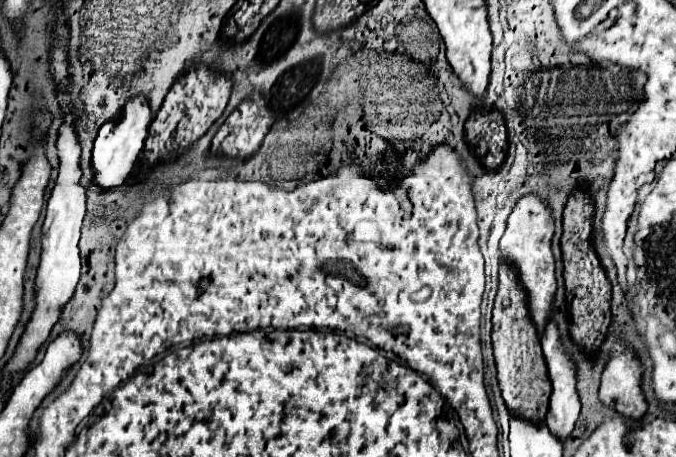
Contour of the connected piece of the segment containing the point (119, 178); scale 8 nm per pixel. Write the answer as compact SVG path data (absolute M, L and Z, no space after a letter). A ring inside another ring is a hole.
M136 97L128 101L122 109L122 119L108 121L100 127L100 133L94 141L92 149L92 169L94 169L94 185L100 187L102 191L110 191L118 185L124 185L124 181L130 177L134 171L134 165L138 161L138 155L144 147L144 139L148 135L148 125L150 125L150 107L142 97Z

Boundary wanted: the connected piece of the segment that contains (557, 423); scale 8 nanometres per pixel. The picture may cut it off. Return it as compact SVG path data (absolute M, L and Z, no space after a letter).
M550 319L550 327L546 327L546 335L542 335L542 351L544 351L544 359L546 359L546 365L548 365L548 375L550 375L550 381L552 381L552 397L550 397L550 409L548 409L548 415L546 415L546 427L550 429L550 433L554 437L558 437L560 441L568 439L568 435L574 431L574 425L578 421L578 415L580 415L580 401L578 401L578 393L576 393L576 371L574 371L574 365L570 361L570 357L566 355L562 343L560 343L560 335L558 335L558 329L554 325L554 319Z

